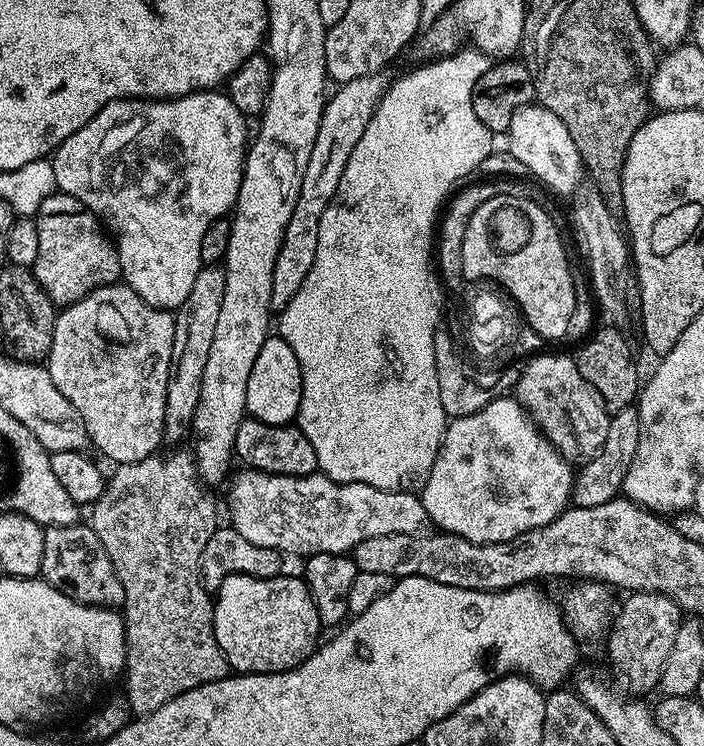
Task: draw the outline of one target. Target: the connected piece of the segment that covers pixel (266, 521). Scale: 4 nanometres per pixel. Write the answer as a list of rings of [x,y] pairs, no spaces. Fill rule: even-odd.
[[[245,467],[244,472],[240,472],[236,477],[233,475],[232,489],[228,492],[228,512],[232,515],[230,520],[231,527],[238,530],[238,534],[242,534],[242,538],[246,538],[246,542],[254,542],[254,546],[266,546],[273,548],[274,551],[281,554],[289,552],[292,556],[300,556],[299,558],[307,558],[314,554],[345,554],[351,553],[352,549],[358,546],[358,542],[366,542],[366,538],[382,538],[386,534],[410,534],[415,536],[425,531],[424,524],[429,523],[428,515],[424,509],[423,499],[419,495],[416,496],[412,492],[404,492],[408,490],[382,490],[378,486],[366,486],[362,482],[350,482],[343,484],[342,482],[334,482],[330,477],[323,474],[313,474],[311,476],[283,476],[282,474],[274,474],[273,472],[259,472],[257,468]]]

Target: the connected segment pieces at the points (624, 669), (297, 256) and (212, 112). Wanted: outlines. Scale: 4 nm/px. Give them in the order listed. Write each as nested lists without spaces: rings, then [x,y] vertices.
[[[629,592],[623,597],[624,605],[619,605],[612,621],[612,627],[606,633],[608,640],[608,660],[612,663],[611,675],[615,683],[619,685],[625,693],[644,694],[659,689],[660,679],[662,678],[663,667],[666,664],[666,658],[673,649],[674,638],[677,637],[678,630],[682,623],[682,613],[680,607],[673,602],[666,594],[661,592]]]
[[[378,71],[371,76],[354,78],[341,83],[336,88],[337,92],[327,97],[324,113],[318,122],[318,138],[314,138],[310,162],[306,162],[306,171],[302,174],[302,190],[298,190],[298,202],[294,206],[294,214],[290,214],[290,222],[286,222],[278,262],[274,262],[270,290],[273,309],[286,307],[290,298],[298,294],[298,286],[306,282],[310,266],[314,266],[314,254],[318,254],[318,222],[322,222],[326,206],[332,204],[334,190],[338,190],[338,182],[342,182],[342,170],[346,170],[346,162],[350,162],[350,154],[354,154],[358,138],[366,134],[366,126],[370,126],[370,118],[374,118],[374,110],[388,90],[390,80],[384,76],[383,71]]]
[[[220,90],[191,92],[185,96],[176,96],[173,100],[115,100],[105,108],[100,108],[98,114],[94,114],[94,118],[90,118],[90,122],[82,126],[82,130],[63,140],[51,157],[57,189],[68,196],[78,198],[78,202],[85,204],[97,220],[107,225],[114,237],[123,283],[132,288],[134,294],[142,298],[142,302],[165,310],[175,310],[182,306],[182,302],[186,302],[187,295],[194,287],[194,278],[198,278],[202,267],[202,237],[206,235],[206,230],[210,230],[215,220],[225,219],[235,209],[238,190],[244,177],[244,157],[250,143],[250,128],[248,132],[247,123],[249,124],[249,121],[238,110],[238,106]]]

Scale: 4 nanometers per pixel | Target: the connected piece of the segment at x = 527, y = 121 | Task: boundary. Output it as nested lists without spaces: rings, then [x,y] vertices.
[[[535,102],[522,106],[510,120],[506,139],[506,151],[522,162],[529,177],[537,176],[550,191],[571,197],[581,187],[582,165],[578,146],[574,146],[574,138],[570,138],[570,130],[566,130],[558,114],[550,114],[550,110]]]

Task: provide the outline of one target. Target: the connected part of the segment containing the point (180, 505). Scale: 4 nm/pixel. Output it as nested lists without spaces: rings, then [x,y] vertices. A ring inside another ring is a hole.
[[[189,453],[147,456],[142,462],[121,464],[115,471],[107,477],[102,495],[91,505],[90,527],[98,534],[118,582],[122,582],[126,649],[122,681],[128,691],[127,707],[141,717],[158,710],[158,706],[166,706],[170,698],[194,690],[194,686],[229,675],[228,663],[214,634],[214,600],[200,579],[200,555],[218,527],[218,520],[216,504],[208,497],[209,489],[201,484],[195,459]]]

